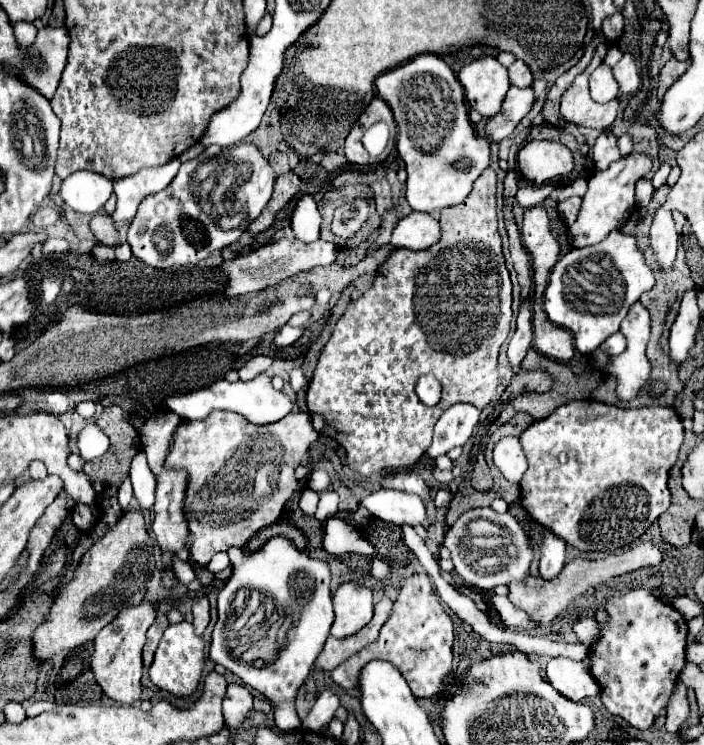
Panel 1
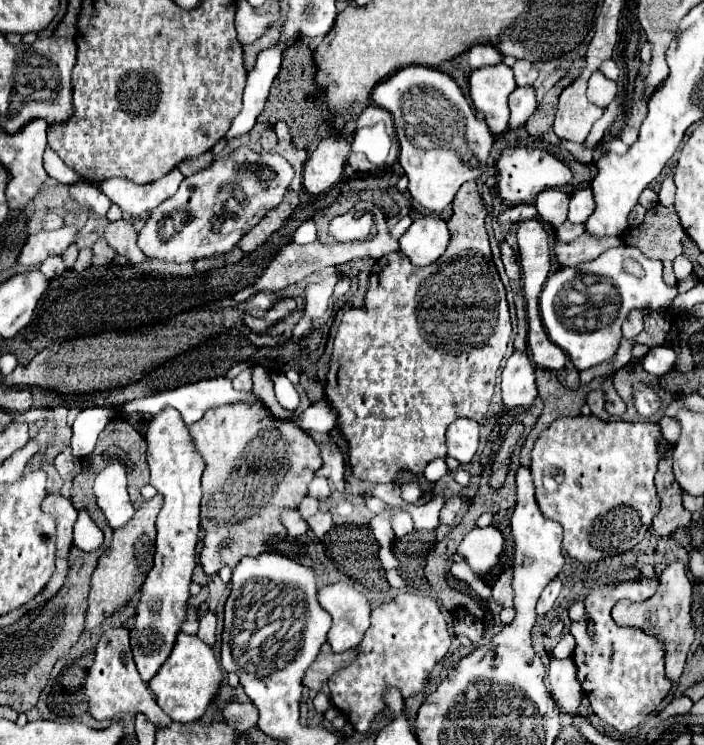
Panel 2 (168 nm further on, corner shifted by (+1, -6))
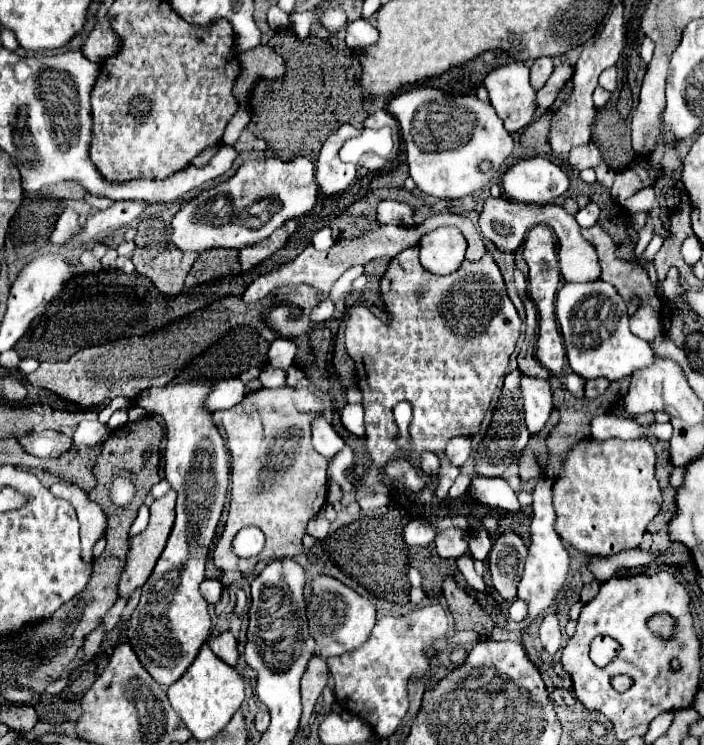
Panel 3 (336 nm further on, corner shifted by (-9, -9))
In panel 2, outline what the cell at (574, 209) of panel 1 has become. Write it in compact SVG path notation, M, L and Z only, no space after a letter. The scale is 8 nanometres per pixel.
M590 187L578 189L570 197L570 211L568 211L568 221L572 223L586 223L590 213L594 213L594 193Z

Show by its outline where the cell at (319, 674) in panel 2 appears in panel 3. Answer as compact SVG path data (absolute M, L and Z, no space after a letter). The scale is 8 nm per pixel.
M314 656L308 662L308 668L306 668L304 678L302 678L302 706L304 706L302 722L300 722L302 728L308 726L312 710L314 710L314 704L316 704L318 696L322 694L326 682L328 682L328 676L330 674L328 674L328 662L326 662L326 658Z

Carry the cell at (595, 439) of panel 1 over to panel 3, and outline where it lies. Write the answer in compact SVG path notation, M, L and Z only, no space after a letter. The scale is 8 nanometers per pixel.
M646 438L638 440L592 440L574 442L566 452L566 462L552 486L552 500L556 510L556 530L564 542L588 556L612 556L628 548L638 548L650 520L660 512L662 492L656 478L656 452Z

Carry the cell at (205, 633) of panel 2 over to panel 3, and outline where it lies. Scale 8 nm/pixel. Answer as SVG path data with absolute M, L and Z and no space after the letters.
M220 632L218 636L214 636L212 640L208 640L208 646L212 648L212 652L222 658L224 662L228 662L230 666L236 666L238 662L238 650L236 650L236 638L232 632Z

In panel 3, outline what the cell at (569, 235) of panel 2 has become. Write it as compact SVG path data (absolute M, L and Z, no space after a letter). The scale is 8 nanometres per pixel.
M592 226L592 228L582 230L582 236L596 246L598 258L602 258L602 254L612 254L612 250L616 250L616 244L612 242L612 238L600 226Z

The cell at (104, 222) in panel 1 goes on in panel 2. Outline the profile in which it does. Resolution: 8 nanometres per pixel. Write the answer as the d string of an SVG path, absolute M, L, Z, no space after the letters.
M116 221L116 223L108 223L106 231L104 231L104 239L108 241L108 245L112 249L118 251L118 255L126 257L132 265L136 263L144 263L148 261L148 257L138 249L138 231L134 229L132 223L128 221Z

